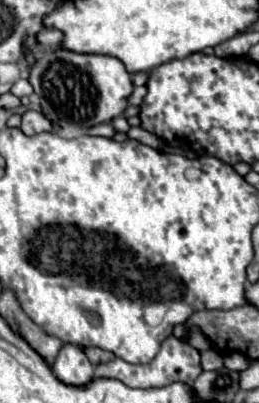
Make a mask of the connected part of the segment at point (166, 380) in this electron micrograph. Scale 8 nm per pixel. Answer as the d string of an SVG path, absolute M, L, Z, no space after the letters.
M167 337L159 349L159 353L155 355L153 361L145 363L145 365L131 365L123 359L113 359L109 363L101 363L95 369L97 377L113 377L123 381L129 387L165 387L171 385L175 381L183 381L187 385L193 385L195 379L201 375L201 365L199 365L199 353L197 349L193 349L189 343L183 343L177 337Z

